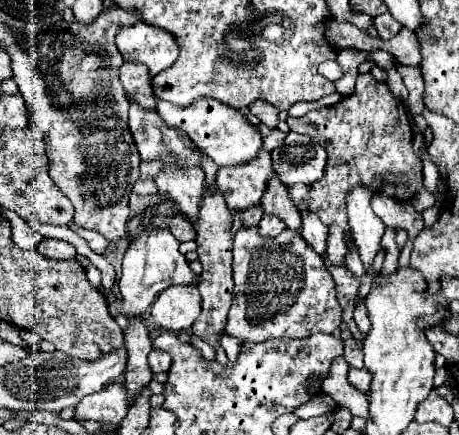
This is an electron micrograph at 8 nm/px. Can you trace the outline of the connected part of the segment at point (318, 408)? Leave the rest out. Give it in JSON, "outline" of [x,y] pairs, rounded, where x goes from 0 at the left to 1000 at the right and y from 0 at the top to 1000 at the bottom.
{"outline":[[[693,906],[680,924],[667,924],[658,933],[649,933],[641,943],[641,952],[649,961],[675,961],[675,956],[693,956],[693,952],[706,952],[706,947],[723,947],[728,938],[728,920],[715,910],[715,906]]]}

